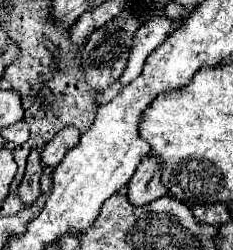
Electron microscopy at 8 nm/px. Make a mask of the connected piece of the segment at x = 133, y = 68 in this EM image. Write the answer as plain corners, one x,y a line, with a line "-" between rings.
159,17
157,21
149,21
145,27
141,27
135,37
133,37
133,51
129,55
129,65
125,73
121,75
121,85
131,83
143,69
143,63
147,55
157,49
169,35
171,31
171,21
167,17

